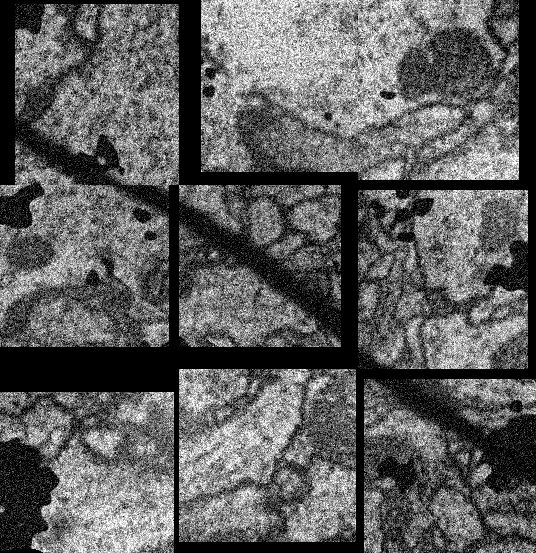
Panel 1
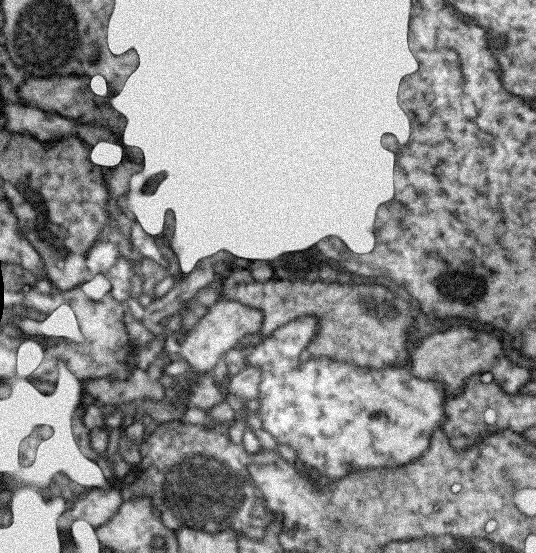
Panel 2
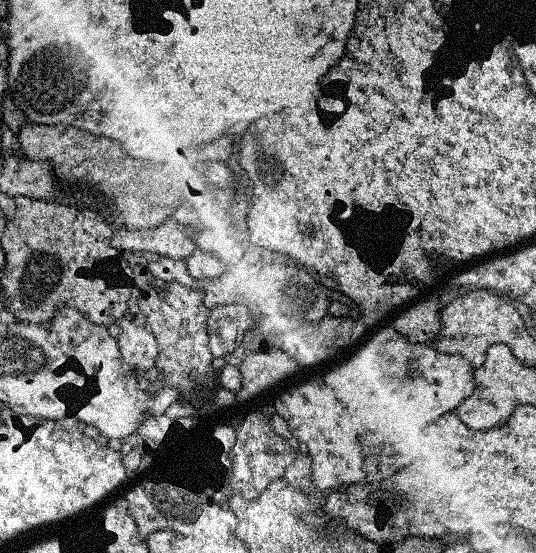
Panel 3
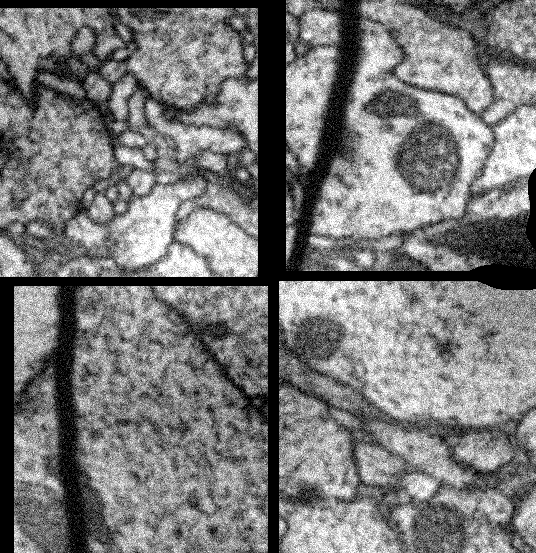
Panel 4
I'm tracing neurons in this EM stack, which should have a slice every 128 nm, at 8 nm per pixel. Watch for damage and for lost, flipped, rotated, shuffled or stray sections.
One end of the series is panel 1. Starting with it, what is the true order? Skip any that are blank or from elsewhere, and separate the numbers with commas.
1, 2, 3, 4

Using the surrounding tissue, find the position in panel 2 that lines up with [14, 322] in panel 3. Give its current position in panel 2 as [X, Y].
[26, 300]

